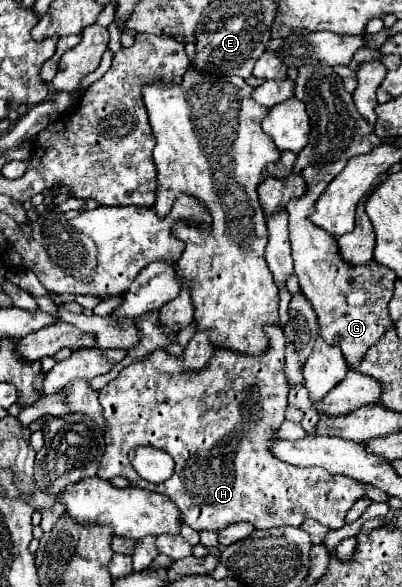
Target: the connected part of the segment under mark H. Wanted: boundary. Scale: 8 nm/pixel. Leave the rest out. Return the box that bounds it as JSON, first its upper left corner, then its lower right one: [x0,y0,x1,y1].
[96,325,366,531]

